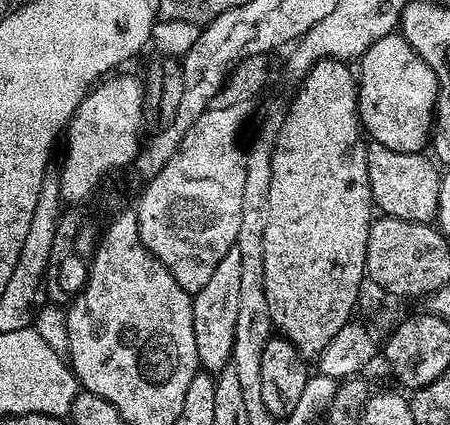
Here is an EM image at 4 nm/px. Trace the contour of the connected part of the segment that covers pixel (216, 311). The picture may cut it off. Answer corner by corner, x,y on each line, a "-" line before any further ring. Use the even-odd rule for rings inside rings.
232,248
220,259
208,283
193,294
192,327
196,331
196,355
199,366
215,375
231,364
236,339
236,311
240,300
240,251

